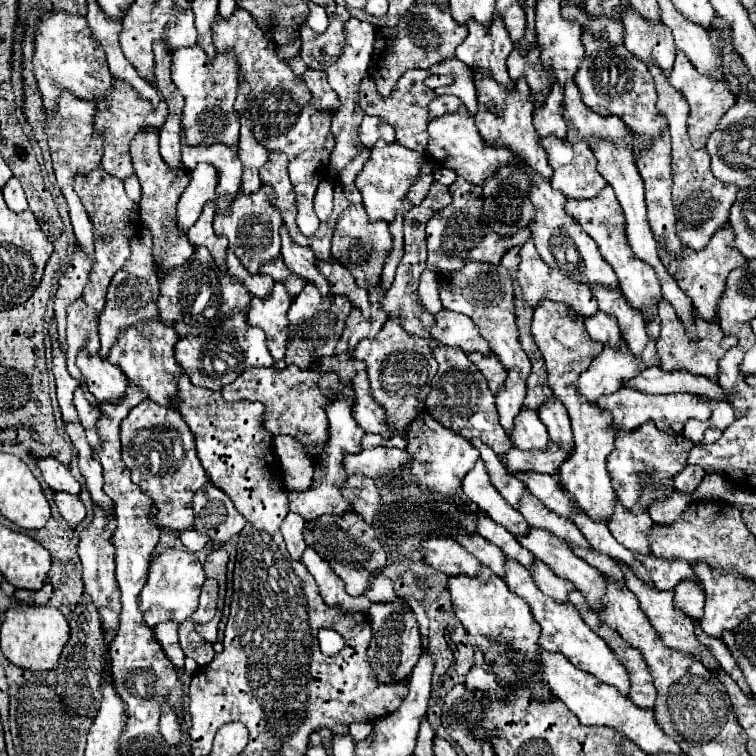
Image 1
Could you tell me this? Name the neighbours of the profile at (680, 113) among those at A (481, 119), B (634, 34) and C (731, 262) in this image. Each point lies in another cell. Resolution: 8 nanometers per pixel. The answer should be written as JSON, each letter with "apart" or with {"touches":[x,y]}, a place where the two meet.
{"A":"apart","B":{"touches":[658,65]},"C":{"touches":[707,241]}}

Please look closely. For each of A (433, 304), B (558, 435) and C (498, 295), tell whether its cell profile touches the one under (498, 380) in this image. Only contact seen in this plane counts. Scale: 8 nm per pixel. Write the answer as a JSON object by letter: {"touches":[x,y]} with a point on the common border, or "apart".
{"A":"apart","B":"apart","C":{"touches":[499,360]}}

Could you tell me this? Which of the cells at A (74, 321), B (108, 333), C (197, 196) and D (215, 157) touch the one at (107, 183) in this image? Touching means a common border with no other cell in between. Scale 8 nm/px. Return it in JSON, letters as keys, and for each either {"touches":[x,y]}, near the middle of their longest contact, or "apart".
{"A":{"touches":[89,306]},"B":{"touches":[118,270]},"C":"apart","D":"apart"}

